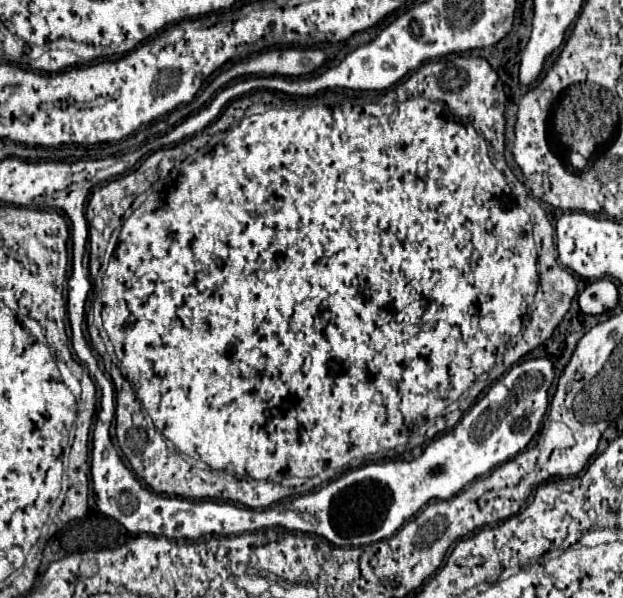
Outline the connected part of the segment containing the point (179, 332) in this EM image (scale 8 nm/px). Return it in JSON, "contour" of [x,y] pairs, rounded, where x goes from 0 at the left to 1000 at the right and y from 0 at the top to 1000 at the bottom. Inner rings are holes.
{"contour":[[[727,90],[727,94],[711,94],[711,97],[705,97],[705,100],[692,100],[692,104],[682,104],[682,107],[679,107],[679,110],[676,110],[676,114],[673,114],[673,117],[666,117],[666,120],[663,120],[663,124],[660,124],[660,127],[657,127],[657,130],[653,130],[653,134],[652,134],[652,135],[650,135],[650,137],[647,137],[647,139],[644,139],[644,140],[640,140],[640,142],[639,142],[639,144],[637,144],[637,145],[636,145],[636,147],[632,147],[632,149],[629,149],[629,151],[623,151],[623,152],[620,152],[620,154],[618,154],[618,156],[616,156],[616,157],[615,157],[615,159],[613,159],[613,161],[610,161],[610,162],[608,162],[608,164],[607,164],[607,166],[605,166],[605,169],[602,169],[602,171],[599,171],[599,174],[547,174],[547,177],[538,177],[538,181],[531,181],[531,177],[525,177],[525,174],[506,174],[506,177],[490,177],[490,181],[467,181],[467,184],[454,184],[454,181],[432,181],[432,184],[425,184],[425,187],[416,187],[416,191],[403,191],[403,187],[400,187],[400,181],[403,181],[403,177],[406,177],[406,171],[416,171],[416,161],[413,161],[413,157],[409,157],[409,161],[393,161],[393,164],[384,164],[384,167],[380,167],[380,171],[374,171],[374,174],[371,174],[371,177],[368,177],[368,181],[364,181],[364,184],[361,184],[361,187],[358,187],[358,194],[355,194],[355,197],[352,197],[352,201],[348,201],[348,204],[342,204],[342,207],[339,207],[339,211],[332,211],[332,214],[329,214],[329,217],[326,217],[326,221],[323,221],[323,224],[316,224],[316,227],[310,227],[310,231],[303,231],[303,234],[300,234],[300,237],[294,237],[294,241],[287,241],[287,244],[278,244],[278,247],[276,247],[276,246],[271,246],[271,247],[258,247],[258,249],[255,249],[255,251],[252,251],[252,254],[246,254],[246,258],[239,258],[239,259],[238,259],[238,261],[236,261],[236,263],[234,263],[234,266],[233,266],[233,268],[231,268],[231,269],[230,269],[230,271],[228,271],[228,274],[226,274],[226,278],[225,278],[225,279],[223,279],[223,281],[222,281],[222,283],[220,283],[220,284],[217,284],[217,286],[213,286],[213,288],[207,288],[207,291],[201,291],[201,294],[194,294],[194,298],[188,298],[188,301],[178,301],[178,304],[172,304],[172,308],[169,308],[169,311],[162,311],[162,314],[152,314],[152,318],[149,318],[149,324],[146,324],[146,331],[143,331],[143,338],[140,338],[140,351],[136,351],[136,361],[140,361],[140,371],[143,371],[143,455],[144,455],[144,462],[146,462],[146,463],[148,463],[148,465],[152,465],[152,463],[154,463],[154,462],[156,462],[156,460],[157,460],[157,457],[159,457],[159,452],[161,452],[161,455],[164,455],[164,457],[165,457],[165,455],[167,455],[167,452],[169,452],[169,450],[170,450],[170,446],[172,446],[172,452],[169,452],[169,462],[165,462],[165,470],[164,470],[164,472],[165,472],[165,483],[164,483],[164,488],[162,488],[162,492],[159,492],[159,495],[156,495],[156,497],[154,497],[154,500],[152,500],[152,502],[151,502],[151,507],[149,507],[149,510],[148,510],[148,517],[146,517],[146,518],[148,518],[148,520],[144,520],[144,522],[143,522],[143,523],[141,523],[141,527],[140,527],[140,530],[138,530],[138,540],[140,540],[140,545],[141,545],[141,554],[143,554],[143,560],[144,560],[144,562],[143,562],[143,564],[144,564],[144,572],[146,572],[146,579],[148,579],[148,580],[149,580],[149,582],[151,582],[151,584],[154,584],[154,585],[156,585],[156,587],[157,587],[157,589],[159,589],[159,590],[161,590],[161,594],[164,594],[164,592],[165,592],[165,590],[167,590],[167,575],[165,575],[165,572],[164,572],[164,569],[165,569],[165,570],[178,570],[178,575],[181,575],[181,577],[178,577],[178,579],[177,579],[177,580],[175,580],[175,582],[173,582],[173,584],[175,584],[175,587],[173,587],[173,589],[170,589],[170,590],[169,590],[169,592],[167,592],[167,595],[165,595],[165,602],[167,602],[167,607],[169,607],[169,619],[170,619],[170,622],[173,622],[173,624],[175,624],[175,629],[177,629],[177,632],[178,632],[178,635],[180,635],[180,639],[181,639],[181,642],[183,642],[183,647],[185,647],[185,679],[188,679],[188,689],[185,689],[185,699],[188,699],[188,739],[191,739],[191,742],[189,742],[189,746],[191,746],[191,751],[193,751],[193,749],[194,749],[194,753],[193,753],[193,756],[191,756],[191,754],[189,754],[189,753],[188,753],[188,756],[189,756],[189,759],[191,759],[191,763],[193,763],[193,766],[194,766],[194,768],[196,768],[196,771],[197,771],[197,773],[199,773],[199,774],[201,774],[201,776],[202,776],[202,778],[204,778],[204,779],[205,779],[205,781],[207,781],[207,783],[209,783],[209,786],[210,786],[210,788],[212,788],[212,789],[213,789],[213,791],[215,791],[215,794],[217,794],[217,799],[220,799],[220,803],[223,803],[223,808],[225,808],[225,809],[226,809],[226,813],[230,813],[230,816],[236,816],[236,819],[242,819],[242,823],[249,823],[249,826],[258,826],[258,828],[265,828],[265,826],[271,826],[271,828],[270,828],[270,829],[274,829],[274,826],[278,826],[278,828],[276,828],[276,829],[286,829],[286,831],[294,831],[294,833],[313,833],[313,836],[374,836],[374,839],[384,839],[384,843],[393,843],[393,846],[400,846],[400,849],[429,849],[429,846],[432,846],[432,843],[441,843],[441,839],[448,839],[448,836],[454,836],[454,833],[461,833],[461,829],[474,829],[474,826],[490,826],[490,823],[496,823],[496,821],[499,821],[499,819],[502,819],[502,818],[504,818],[504,816],[507,816],[507,814],[510,814],[510,813],[515,813],[515,811],[517,811],[517,808],[525,808],[525,806],[528,806],[528,804],[530,804],[530,803],[533,803],[533,801],[535,801],[535,799],[539,799],[539,798],[543,798],[543,796],[544,796],[544,789],[543,789],[543,788],[541,788],[541,786],[544,786],[544,783],[546,783],[546,796],[547,796],[547,794],[549,794],[549,793],[551,793],[551,791],[552,791],[552,789],[554,789],[554,788],[555,788],[555,783],[557,783],[557,776],[560,776],[560,773],[563,773],[563,769],[571,769],[571,783],[575,783],[575,781],[579,781],[579,779],[581,779],[581,778],[583,778],[583,779],[584,779],[584,778],[586,778],[586,776],[589,776],[589,774],[591,774],[591,773],[594,773],[594,771],[596,771],[596,773],[599,773],[599,763],[597,763],[597,761],[592,761],[592,759],[602,759],[602,756],[615,756],[615,753],[620,753],[620,754],[626,754],[626,753],[644,753],[644,751],[645,751],[645,749],[652,749],[652,751],[653,751],[653,753],[657,753],[657,751],[661,751],[661,749],[666,749],[666,746],[676,746],[676,742],[679,742],[679,739],[685,739],[685,736],[692,736],[692,732],[695,732],[695,729],[698,729],[698,726],[705,726],[705,722],[711,722],[711,719],[721,719],[721,721],[716,721],[716,722],[713,722],[713,724],[711,724],[711,726],[717,726],[717,722],[724,722],[724,716],[727,716],[727,712],[730,712],[730,709],[734,709],[734,706],[737,706],[737,702],[740,702],[740,696],[743,696],[743,692],[746,692],[746,686],[750,686],[750,682],[753,682],[753,679],[756,679],[756,676],[759,676],[759,672],[762,672],[762,666],[766,666],[766,662],[769,662],[769,659],[772,659],[772,652],[778,652],[778,649],[782,649],[782,645],[788,645],[788,642],[791,642],[791,639],[795,639],[795,635],[798,635],[798,632],[801,632],[801,635],[798,635],[798,639],[795,639],[795,642],[791,642],[791,645],[788,645],[788,649],[785,649],[785,656],[782,656],[782,659],[778,659],[778,662],[775,662],[775,666],[772,666],[772,669],[769,669],[769,672],[766,672],[766,676],[762,676],[762,679],[759,679],[759,682],[756,682],[756,686],[753,686],[753,689],[756,689],[756,806],[759,806],[759,803],[762,803],[762,799],[769,799],[769,796],[778,796],[778,793],[782,793],[782,789],[788,789],[788,786],[791,786],[791,783],[795,783],[795,779],[801,779],[801,776],[807,776],[807,773],[814,773],[814,769],[820,769],[820,766],[823,766],[823,763],[830,763],[830,759],[833,759],[833,756],[836,756],[836,753],[839,753],[839,749],[843,749],[843,746],[846,746],[846,742],[849,742],[849,739],[852,739],[852,732],[856,732],[856,729],[859,729],[859,722],[862,722],[862,719],[865,719],[865,712],[868,712],[868,702],[872,702],[872,696],[875,696],[875,689],[878,689],[878,679],[881,679],[881,662],[878,662],[878,652],[881,652],[881,645],[884,645],[884,642],[888,642],[888,632],[891,632],[891,629],[888,629],[888,609],[884,609],[884,605],[881,605],[881,602],[878,602],[878,599],[862,599],[862,602],[839,602],[839,605],[833,605],[833,602],[836,602],[836,595],[843,595],[843,592],[846,592],[846,589],[852,589],[852,585],[856,585],[856,582],[862,582],[862,579],[865,579],[865,575],[868,575],[868,572],[875,572],[875,569],[878,569],[878,565],[881,565],[881,562],[884,562],[884,559],[888,559],[888,552],[891,552],[891,548],[894,548],[894,545],[897,545],[897,538],[900,538],[900,535],[904,535],[904,528],[907,528],[907,525],[910,525],[910,518],[913,518],[913,508],[917,508],[917,502],[920,502],[920,495],[923,495],[923,492],[926,492],[926,472],[923,472],[923,465],[920,465],[920,462],[917,462],[917,458],[913,458],[913,455],[910,455],[910,452],[907,452],[907,448],[904,448],[904,445],[897,445],[897,441],[894,441],[894,413],[892,413],[892,408],[891,408],[891,398],[889,398],[889,395],[886,395],[886,393],[888,393],[888,388],[889,388],[889,385],[888,385],[888,383],[886,383],[886,376],[884,376],[884,373],[883,373],[883,370],[881,370],[881,366],[880,366],[880,365],[878,365],[878,360],[876,360],[876,355],[875,355],[875,351],[873,351],[873,349],[872,349],[872,348],[870,348],[870,346],[868,346],[868,343],[867,343],[867,341],[864,341],[864,339],[862,339],[862,341],[860,341],[860,339],[859,339],[859,343],[857,343],[857,344],[851,344],[851,346],[852,346],[852,348],[846,348],[846,351],[844,351],[844,348],[836,348],[836,344],[833,344],[833,341],[830,341],[830,338],[827,338],[827,334],[823,334],[823,328],[820,328],[820,318],[817,318],[817,311],[814,311],[814,304],[811,304],[811,298],[807,298],[807,291],[804,291],[804,288],[798,288],[798,284],[795,284],[795,278],[791,278],[791,271],[788,271],[788,264],[785,264],[785,258],[782,258],[782,237],[798,237],[798,244],[807,244],[807,224],[811,224],[811,197],[807,197],[807,187],[811,187],[811,171],[814,171],[814,164],[811,164],[811,154],[809,154],[809,147],[807,147],[807,140],[806,140],[806,137],[801,137],[801,127],[798,127],[798,120],[795,120],[795,117],[791,117],[791,114],[788,114],[788,110],[785,110],[785,104],[782,104],[782,100],[778,100],[778,97],[769,97],[769,94],[734,94],[734,97],[730,97],[730,90]],[[169,411],[172,411],[172,416],[180,416],[180,418],[183,418],[183,416],[185,416],[185,421],[181,421],[181,431],[178,431],[178,435],[175,435],[175,431],[173,431],[173,433],[170,433],[170,436],[167,436],[167,438],[165,438],[165,440],[164,440],[164,446],[162,446],[162,450],[161,450],[161,445],[162,445],[162,435],[164,435],[164,431],[165,431],[165,428],[169,428]]]}

